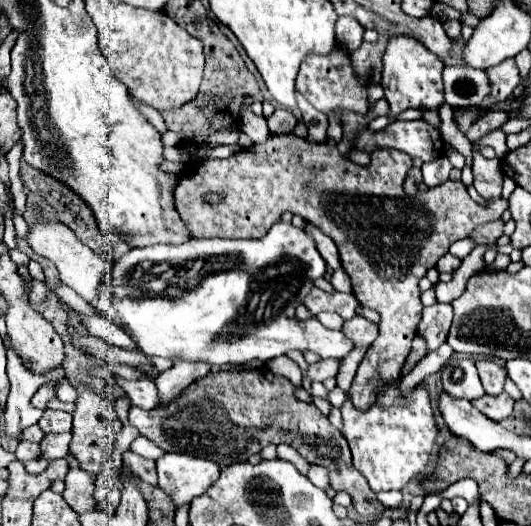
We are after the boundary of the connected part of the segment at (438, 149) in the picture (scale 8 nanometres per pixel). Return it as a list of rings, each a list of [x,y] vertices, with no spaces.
[[[425,120],[393,122],[375,134],[365,128],[357,136],[355,148],[363,148],[365,152],[371,152],[373,148],[397,148],[421,162],[431,162],[443,156],[441,134]]]

